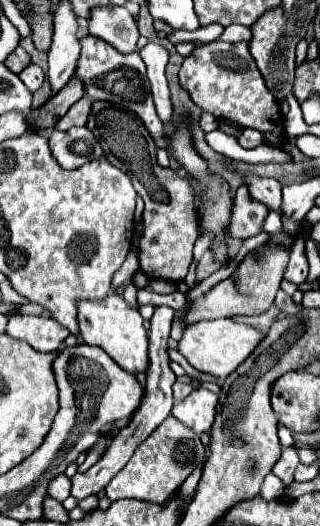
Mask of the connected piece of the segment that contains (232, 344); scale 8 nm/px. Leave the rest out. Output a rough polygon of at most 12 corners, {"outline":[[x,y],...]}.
{"outline":[[230,318],[184,328],[178,352],[226,380],[264,334]]}

